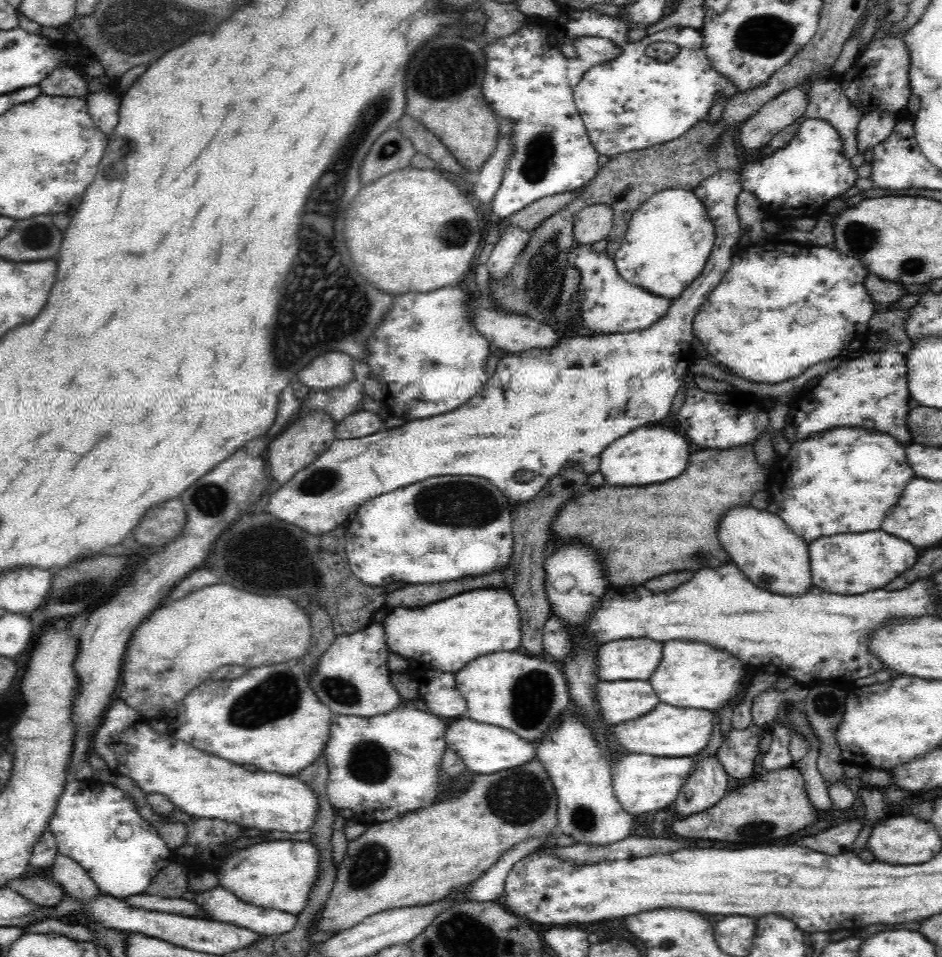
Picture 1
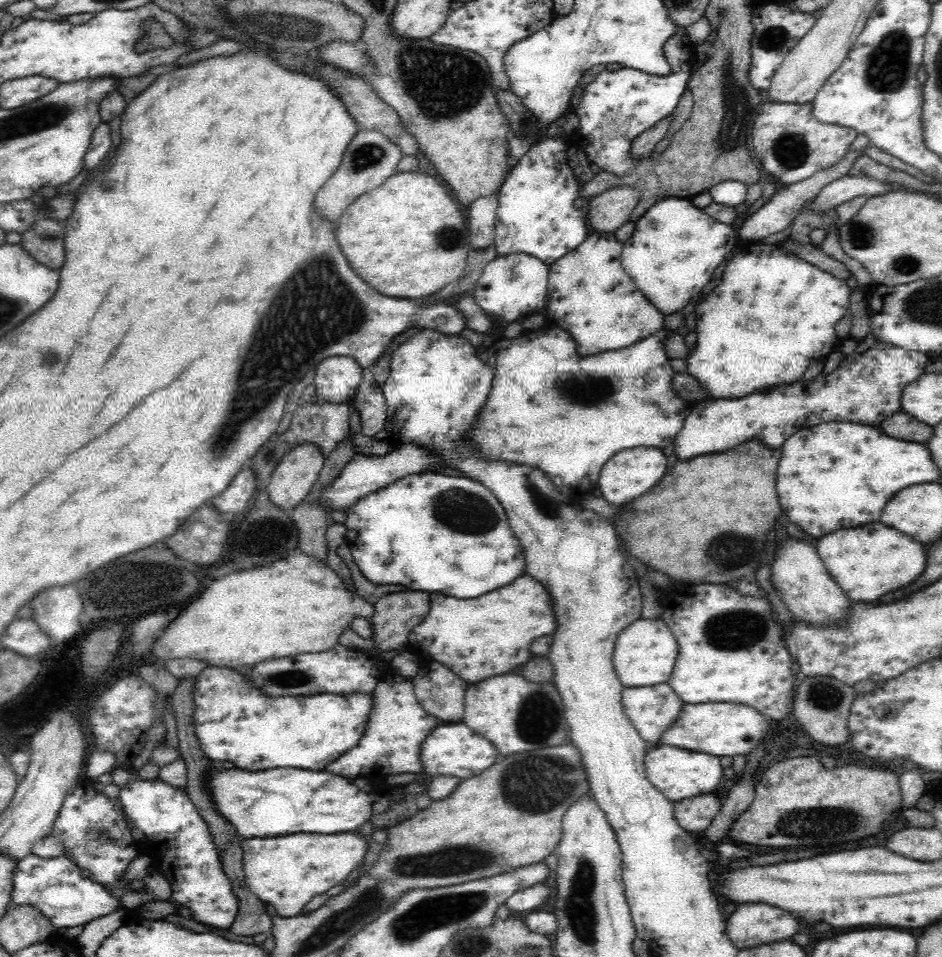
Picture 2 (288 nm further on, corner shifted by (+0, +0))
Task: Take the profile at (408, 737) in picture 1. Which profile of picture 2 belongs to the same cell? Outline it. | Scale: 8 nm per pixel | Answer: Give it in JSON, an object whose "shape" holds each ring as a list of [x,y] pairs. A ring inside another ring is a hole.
{"shape":[[[400,674],[384,676],[376,690],[372,692],[374,706],[368,714],[368,726],[358,742],[358,746],[350,748],[344,756],[340,756],[336,762],[326,766],[330,774],[340,774],[344,778],[356,778],[356,776],[388,776],[388,774],[422,774],[422,742],[436,730],[438,720],[436,716],[428,714],[422,704],[418,702],[414,694],[412,680],[406,680]]]}

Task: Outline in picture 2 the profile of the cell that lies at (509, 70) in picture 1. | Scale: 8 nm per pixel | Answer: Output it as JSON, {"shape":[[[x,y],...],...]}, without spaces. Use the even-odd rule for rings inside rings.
{"shape":[[[544,138],[540,144],[534,144],[524,158],[510,170],[504,186],[498,192],[498,220],[496,220],[496,254],[530,254],[542,260],[548,268],[558,262],[558,258],[576,250],[592,232],[586,220],[584,210],[574,208],[574,200],[580,198],[580,180],[576,180],[574,172],[568,166],[568,144],[562,138]]]}

